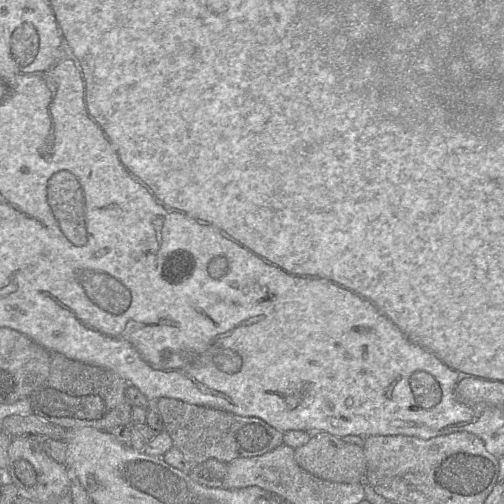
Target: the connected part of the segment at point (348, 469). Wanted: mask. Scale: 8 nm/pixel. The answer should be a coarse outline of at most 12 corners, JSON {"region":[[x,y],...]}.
{"region":[[327,432],[295,449],[321,479],[364,482],[363,448]]}

